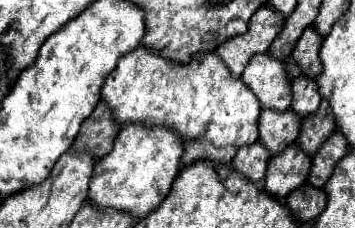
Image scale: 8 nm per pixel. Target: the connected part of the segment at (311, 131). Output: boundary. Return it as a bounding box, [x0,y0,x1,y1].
[296,98,336,156]

